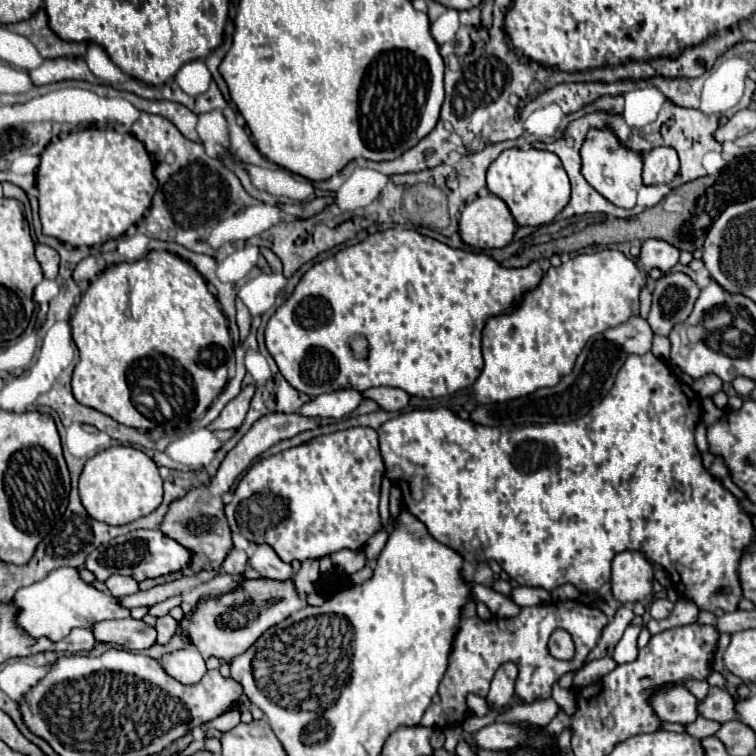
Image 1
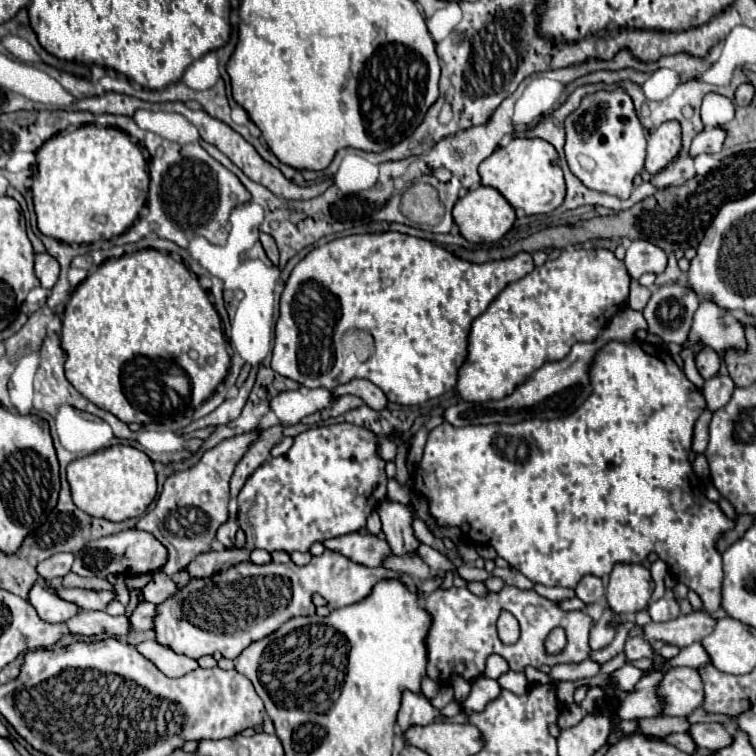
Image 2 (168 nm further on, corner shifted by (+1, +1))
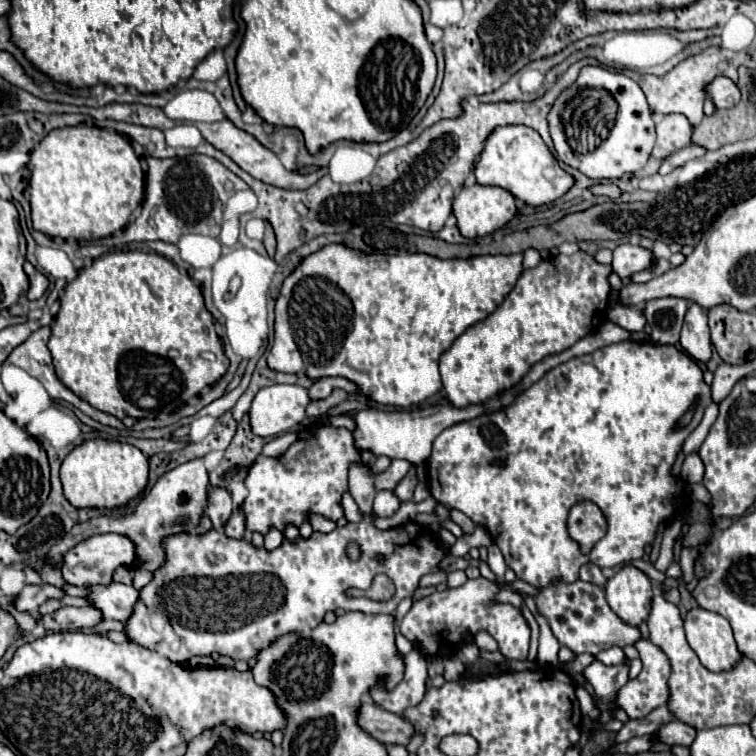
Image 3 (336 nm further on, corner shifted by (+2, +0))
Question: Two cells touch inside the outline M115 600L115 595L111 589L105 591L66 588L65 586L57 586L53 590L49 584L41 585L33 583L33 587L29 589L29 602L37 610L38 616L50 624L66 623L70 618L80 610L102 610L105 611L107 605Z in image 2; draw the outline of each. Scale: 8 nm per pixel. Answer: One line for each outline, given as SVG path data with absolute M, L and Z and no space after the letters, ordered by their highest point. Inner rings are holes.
M33 583L29 589L29 602L38 616L50 624L66 623L81 610L76 604L58 598L49 584Z
M57 586L54 589L58 598L66 602L72 602L81 610L102 610L105 611L107 605L115 600L115 595L111 589L105 591L66 588Z

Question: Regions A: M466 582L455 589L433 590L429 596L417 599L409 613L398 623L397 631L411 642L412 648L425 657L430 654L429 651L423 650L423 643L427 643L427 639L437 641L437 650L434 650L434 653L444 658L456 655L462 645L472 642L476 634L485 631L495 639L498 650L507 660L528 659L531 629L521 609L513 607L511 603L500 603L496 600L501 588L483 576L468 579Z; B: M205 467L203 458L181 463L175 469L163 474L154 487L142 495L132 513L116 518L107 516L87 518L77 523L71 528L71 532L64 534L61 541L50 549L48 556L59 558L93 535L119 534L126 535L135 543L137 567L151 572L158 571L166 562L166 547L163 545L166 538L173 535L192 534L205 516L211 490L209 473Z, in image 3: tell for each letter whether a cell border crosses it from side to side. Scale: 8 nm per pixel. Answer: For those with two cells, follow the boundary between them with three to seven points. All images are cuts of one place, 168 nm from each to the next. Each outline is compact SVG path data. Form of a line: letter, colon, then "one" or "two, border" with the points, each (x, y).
A: one
B: one

